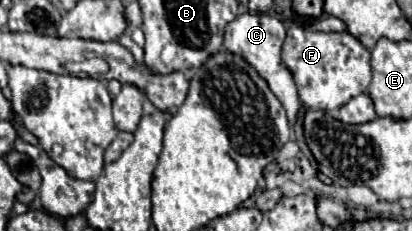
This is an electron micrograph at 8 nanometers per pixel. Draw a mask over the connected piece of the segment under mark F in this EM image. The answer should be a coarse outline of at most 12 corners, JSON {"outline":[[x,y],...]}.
{"outline":[[287,28],[283,62],[299,98],[337,110],[371,82],[347,32]]}

